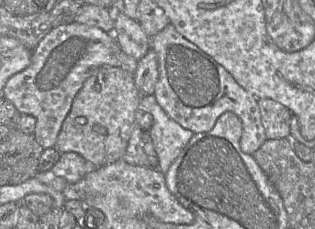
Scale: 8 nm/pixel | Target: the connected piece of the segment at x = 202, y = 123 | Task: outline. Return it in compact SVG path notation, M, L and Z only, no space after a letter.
M172 23L151 38L150 49L158 58L159 78L154 96L166 114L185 129L193 133L207 132L213 129L215 122L224 112L236 114L242 123L240 148L244 153L253 154L267 139L257 98L240 86L234 77L210 55L182 36Z

